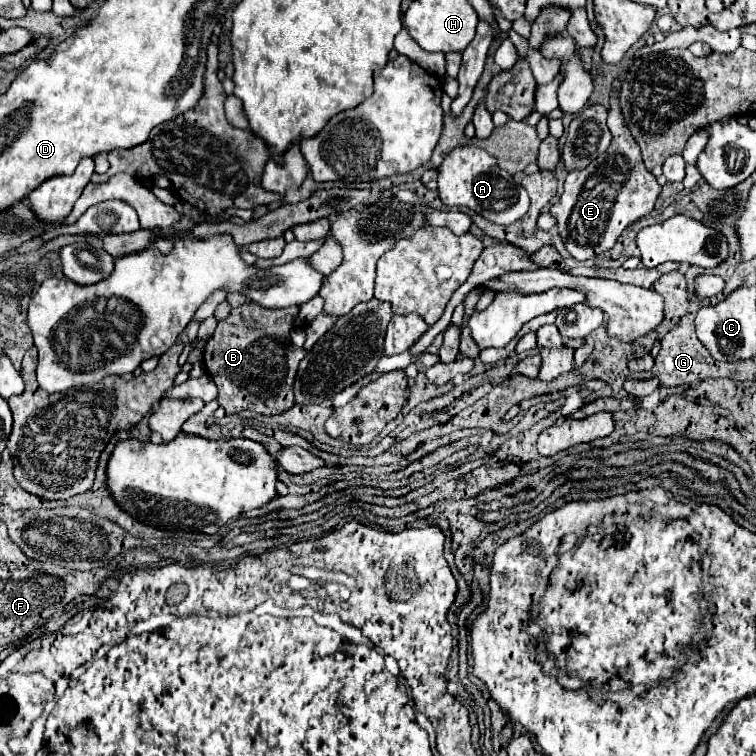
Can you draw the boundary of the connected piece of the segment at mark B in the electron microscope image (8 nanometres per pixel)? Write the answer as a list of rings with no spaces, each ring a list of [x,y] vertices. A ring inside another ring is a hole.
[[[243,303],[237,309],[231,309],[229,317],[219,321],[215,333],[211,339],[207,339],[207,345],[203,349],[203,365],[207,375],[215,381],[219,395],[217,401],[225,409],[225,415],[239,413],[243,409],[251,409],[261,415],[281,415],[289,407],[293,407],[293,381],[297,373],[299,361],[305,357],[305,349],[291,345],[289,333],[293,329],[293,321],[299,307],[285,307],[285,309],[265,309],[257,303]]]

